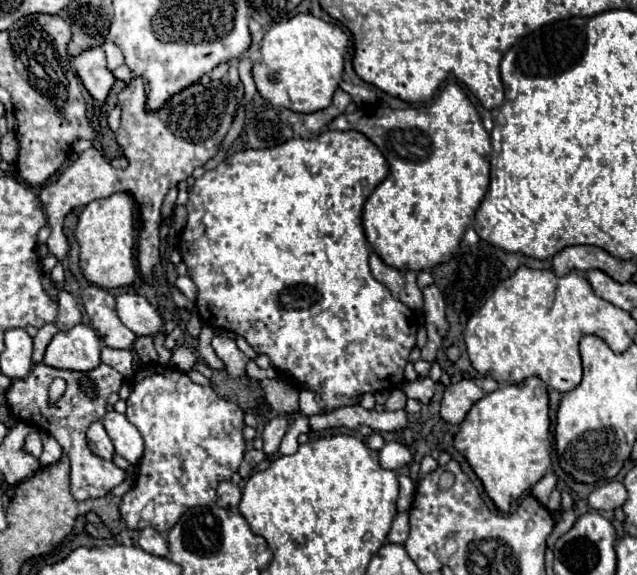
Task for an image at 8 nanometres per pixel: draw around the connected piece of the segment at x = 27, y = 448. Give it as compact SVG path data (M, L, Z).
M30 433L30 435L26 437L26 443L22 445L22 451L34 455L36 459L42 455L42 441L40 441L38 433Z

